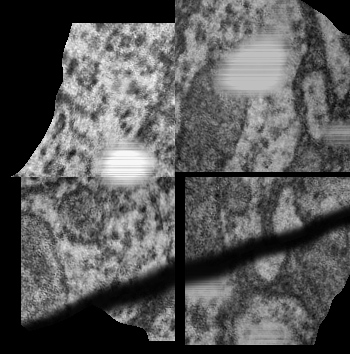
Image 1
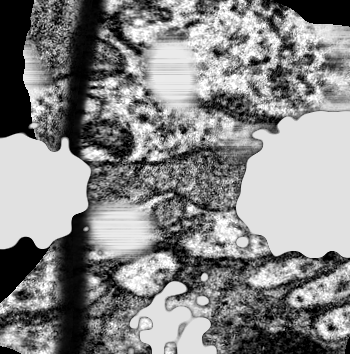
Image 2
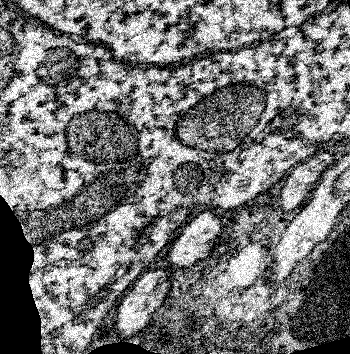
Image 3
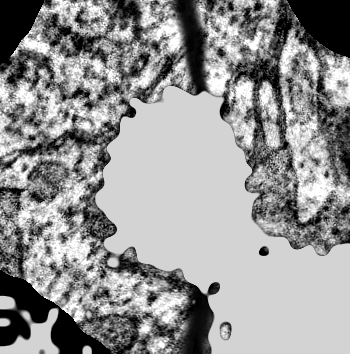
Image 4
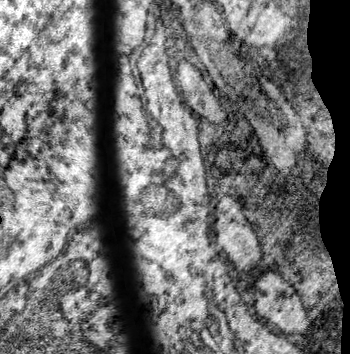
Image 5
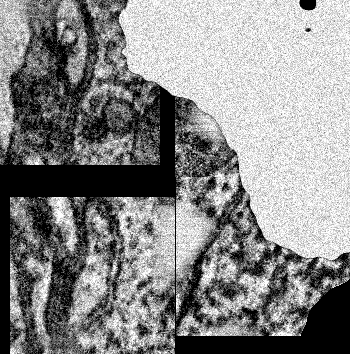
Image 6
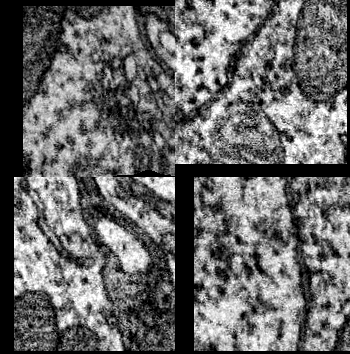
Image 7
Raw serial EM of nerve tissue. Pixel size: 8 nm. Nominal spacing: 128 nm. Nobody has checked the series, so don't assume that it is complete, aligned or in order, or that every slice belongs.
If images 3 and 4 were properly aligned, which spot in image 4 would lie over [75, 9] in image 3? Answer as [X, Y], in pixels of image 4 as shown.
[25, 121]

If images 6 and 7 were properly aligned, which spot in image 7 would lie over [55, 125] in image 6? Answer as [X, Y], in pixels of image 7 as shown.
[125, 300]

